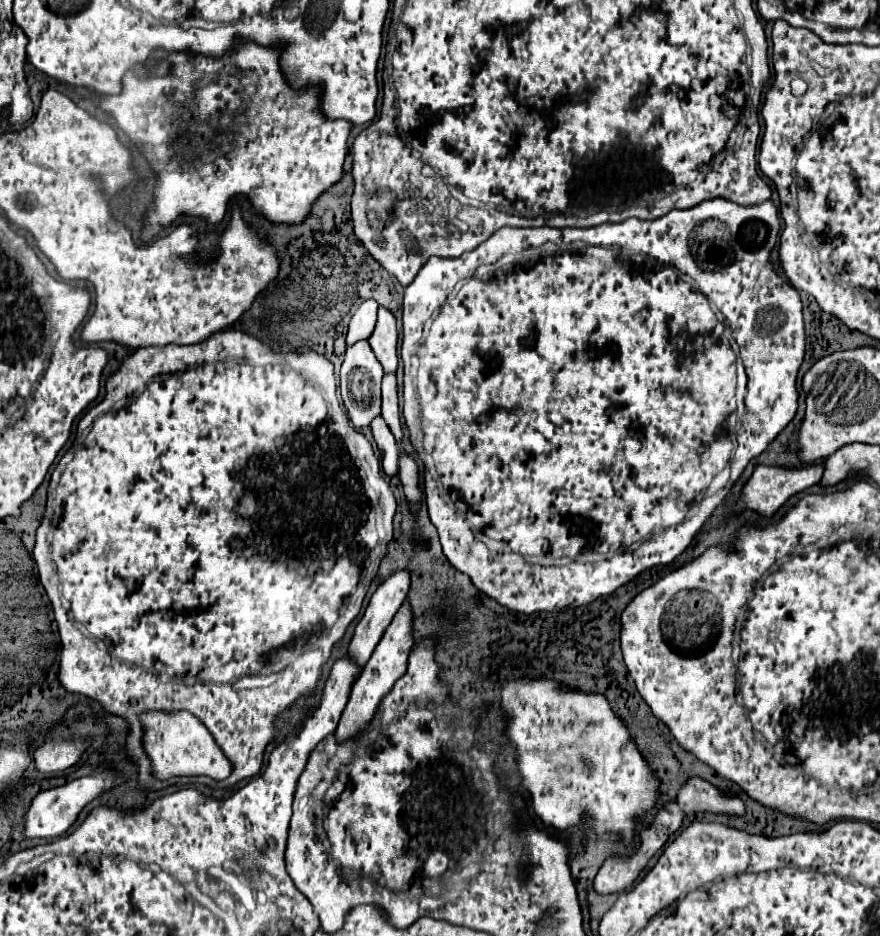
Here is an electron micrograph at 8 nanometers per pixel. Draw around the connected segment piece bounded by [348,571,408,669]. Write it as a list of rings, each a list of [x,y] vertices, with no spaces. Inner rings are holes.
[[[398,571],[386,579],[372,595],[364,617],[354,629],[354,637],[348,647],[348,657],[362,669],[374,647],[380,643],[384,631],[392,623],[396,611],[402,607],[408,593],[408,571]]]

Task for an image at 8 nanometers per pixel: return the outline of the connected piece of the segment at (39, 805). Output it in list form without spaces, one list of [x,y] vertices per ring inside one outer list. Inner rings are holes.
[[[104,771],[100,775],[94,775],[94,777],[82,777],[82,779],[76,779],[76,781],[70,781],[62,787],[54,787],[54,789],[48,789],[48,791],[40,791],[26,815],[24,815],[24,839],[50,839],[50,837],[60,837],[78,817],[78,813],[84,809],[86,803],[90,803],[92,799],[96,799],[104,789],[110,789],[112,785],[118,785],[122,783],[122,779],[112,773],[112,771]]]

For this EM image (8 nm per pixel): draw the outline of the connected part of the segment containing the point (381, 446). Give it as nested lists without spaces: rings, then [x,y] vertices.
[[[378,415],[370,423],[374,441],[378,445],[378,451],[382,453],[382,469],[386,475],[394,475],[398,471],[398,445],[390,431],[390,427],[384,423],[384,419]]]

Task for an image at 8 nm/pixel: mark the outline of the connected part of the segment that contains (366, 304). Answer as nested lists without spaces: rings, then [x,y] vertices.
[[[374,299],[362,301],[362,305],[352,315],[350,325],[348,325],[348,345],[360,339],[368,339],[372,335],[374,323],[376,323],[376,309],[378,309],[378,303]]]

